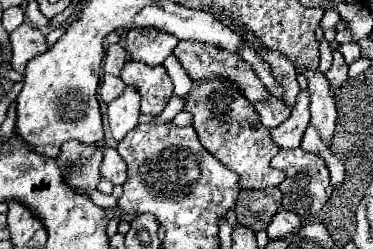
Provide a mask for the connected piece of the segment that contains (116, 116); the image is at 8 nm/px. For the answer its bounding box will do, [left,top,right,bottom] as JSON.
[107,86,139,142]

